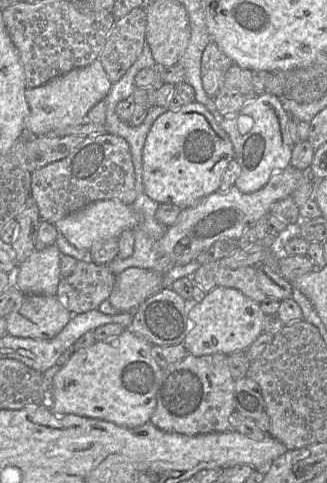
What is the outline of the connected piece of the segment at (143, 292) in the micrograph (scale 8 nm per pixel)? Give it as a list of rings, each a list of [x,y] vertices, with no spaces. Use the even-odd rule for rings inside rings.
[[[130,267],[116,276],[108,298],[122,312],[134,312],[147,298],[163,288],[164,275],[153,269]]]

